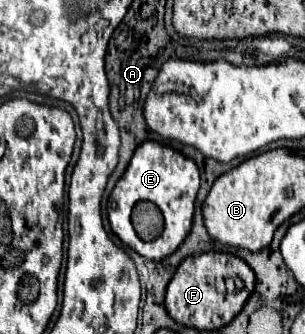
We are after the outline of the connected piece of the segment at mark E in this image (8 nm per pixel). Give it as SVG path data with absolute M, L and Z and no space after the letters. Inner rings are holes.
M147 140L147 142L137 146L125 174L121 176L121 180L113 188L111 196L115 198L117 208L115 208L115 212L109 214L111 230L119 236L119 240L123 244L133 248L143 258L149 258L153 262L163 260L177 250L177 246L183 242L183 238L187 236L187 232L191 228L197 190L199 190L199 168L197 168L197 164L191 158L183 156L181 152L177 152L169 146ZM141 200L157 202L163 210L165 228L163 228L161 236L155 238L153 242L143 242L131 226L131 208L135 202L141 202Z

